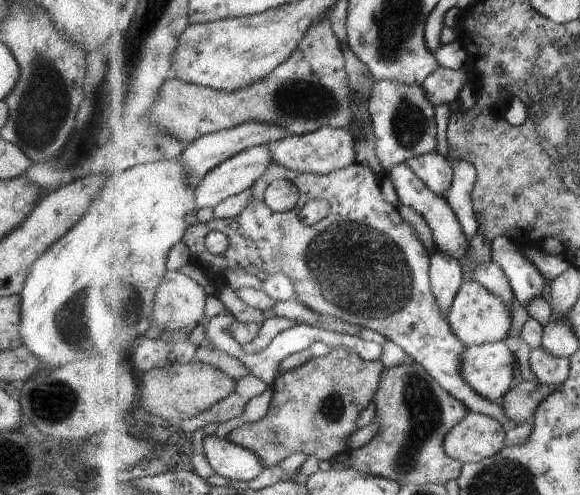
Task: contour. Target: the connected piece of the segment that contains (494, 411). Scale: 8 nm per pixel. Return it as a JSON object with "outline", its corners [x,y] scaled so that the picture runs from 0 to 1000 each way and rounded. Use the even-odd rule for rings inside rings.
{"outline":[[[472,325],[462,337],[462,347],[429,384],[436,384],[438,404],[421,428],[403,440],[371,440],[360,451],[341,451],[324,463],[317,489],[328,503],[329,527],[326,545],[340,556],[360,588],[372,596],[391,578],[393,554],[402,547],[429,549],[438,558],[453,545],[459,554],[472,549],[498,552],[509,574],[510,594],[529,620],[562,638],[574,638],[602,651],[610,659],[636,663],[653,671],[669,687],[690,697],[716,731],[733,739],[733,745],[776,794],[781,802],[807,820],[809,830],[857,844],[864,859],[876,869],[891,863],[883,846],[874,842],[867,820],[829,802],[795,758],[793,717],[802,705],[786,673],[779,667],[772,642],[762,632],[753,602],[745,590],[745,558],[741,541],[745,519],[716,471],[716,465],[693,440],[693,430],[662,400],[659,364],[641,341],[622,331],[609,331],[600,339],[552,356],[547,352],[521,352]],[[478,362],[500,364],[514,382],[516,402],[503,424],[495,428],[467,426],[457,406],[457,382],[464,370]],[[536,404],[560,404],[572,418],[571,430],[547,455],[528,457],[517,444],[517,426]],[[364,467],[379,467],[393,483],[393,501],[383,513],[367,513],[357,495],[353,479]]]}

